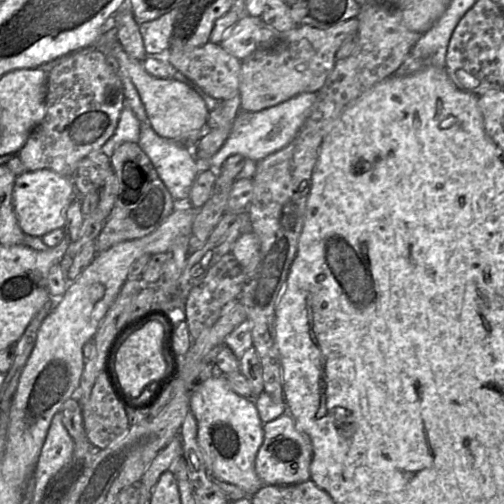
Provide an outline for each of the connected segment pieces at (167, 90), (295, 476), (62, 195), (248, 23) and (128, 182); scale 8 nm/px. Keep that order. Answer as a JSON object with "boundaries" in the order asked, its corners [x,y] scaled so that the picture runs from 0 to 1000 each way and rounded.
{"boundaries":[[[[240,85],[222,93],[192,95],[210,111],[222,109],[242,141],[250,141],[262,159],[290,218],[292,236],[302,256],[319,272],[345,280],[391,282],[397,260],[411,256],[415,218],[403,194],[371,167],[345,155],[312,155],[298,149],[282,121],[260,113]]],[[[563,819],[522,841],[524,869],[506,911],[506,935],[526,962],[581,962],[615,950],[619,883],[589,849],[581,827]]],[[[97,335],[54,339],[32,351],[26,373],[26,411],[36,444],[46,462],[81,470],[99,458],[125,452],[133,415],[149,397],[149,375],[139,351],[129,351]]],[[[482,32],[438,91],[458,109],[480,119],[516,93],[516,60],[530,52],[518,32]]],[[[246,282],[236,288],[216,313],[216,323],[232,357],[232,389],[218,429],[190,470],[188,506],[238,480],[304,462],[345,419],[345,395],[274,284]]]]}

